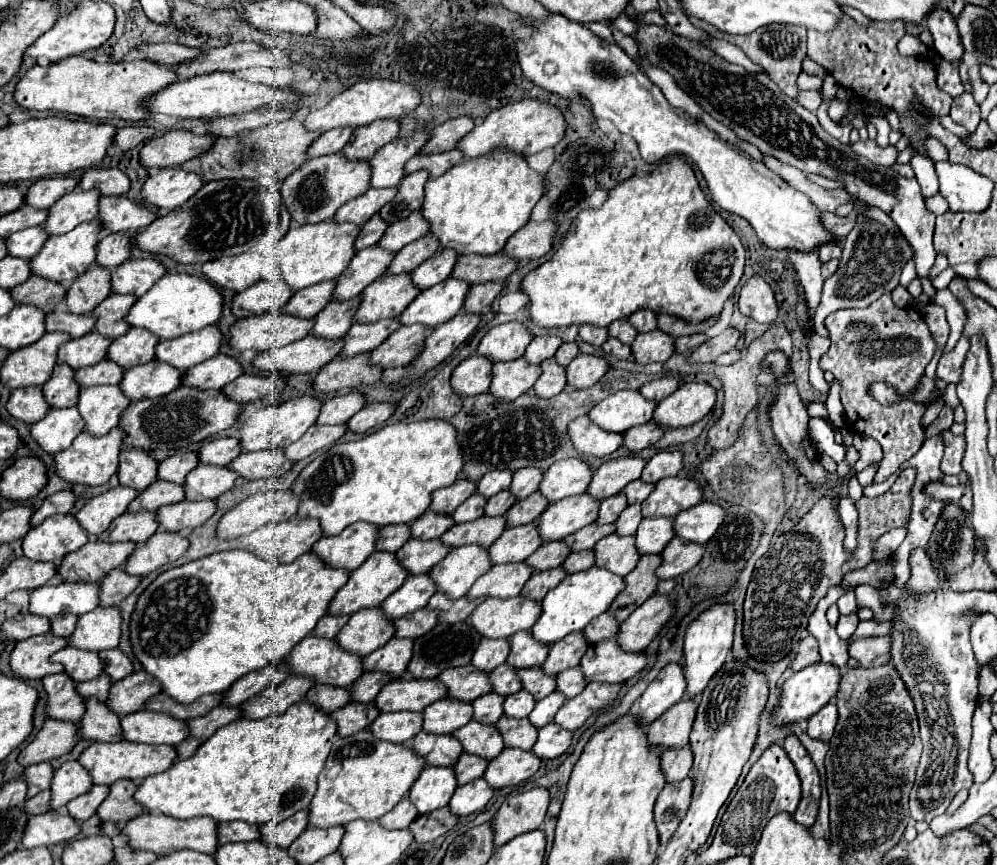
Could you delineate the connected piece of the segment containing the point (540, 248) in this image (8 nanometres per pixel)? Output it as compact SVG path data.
M553 220L545 222L527 222L509 242L503 250L505 254L511 254L517 260L533 260L545 256L555 240L557 224Z

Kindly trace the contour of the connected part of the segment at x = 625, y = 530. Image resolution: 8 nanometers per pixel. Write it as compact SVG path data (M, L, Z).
M637 502L637 504L627 506L627 508L619 514L619 520L615 522L615 526L617 526L617 534L621 534L621 536L635 534L635 532L637 532L637 526L639 526L641 520L643 520L643 516L641 516L641 504Z

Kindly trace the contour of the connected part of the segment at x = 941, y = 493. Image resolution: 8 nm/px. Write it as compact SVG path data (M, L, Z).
M962 471L959 475L961 483L958 486L946 486L940 482L932 482L925 486L924 492L938 500L951 499L955 502L959 502L964 494L964 487L967 481L967 474Z

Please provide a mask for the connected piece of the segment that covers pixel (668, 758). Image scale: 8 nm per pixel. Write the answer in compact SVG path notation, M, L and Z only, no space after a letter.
M679 748L679 752L663 752L661 772L667 782L679 782L691 772L691 748Z

